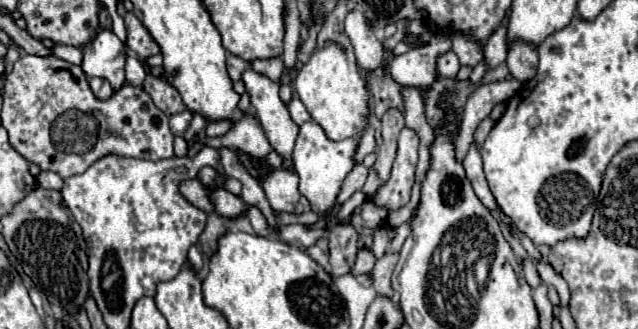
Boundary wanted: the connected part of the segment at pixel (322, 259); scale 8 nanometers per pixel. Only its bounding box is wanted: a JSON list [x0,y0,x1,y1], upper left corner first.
[306,246,332,274]

